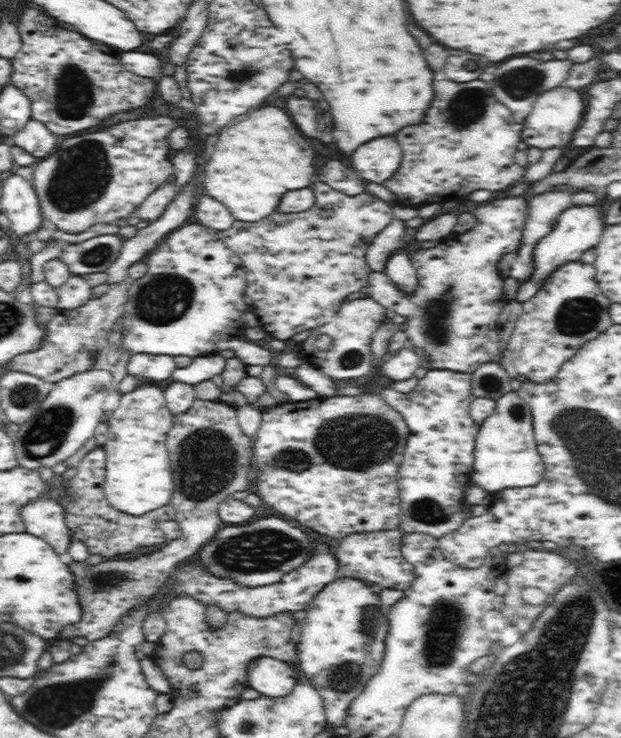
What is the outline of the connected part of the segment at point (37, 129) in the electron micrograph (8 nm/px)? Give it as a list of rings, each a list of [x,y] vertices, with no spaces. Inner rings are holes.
[[[33,119],[26,121],[24,128],[16,132],[12,139],[14,139],[14,146],[18,146],[38,160],[52,154],[52,150],[56,150],[58,142],[62,140],[46,129],[43,122]]]

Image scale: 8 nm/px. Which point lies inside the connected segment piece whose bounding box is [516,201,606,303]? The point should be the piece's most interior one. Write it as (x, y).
(578, 228)

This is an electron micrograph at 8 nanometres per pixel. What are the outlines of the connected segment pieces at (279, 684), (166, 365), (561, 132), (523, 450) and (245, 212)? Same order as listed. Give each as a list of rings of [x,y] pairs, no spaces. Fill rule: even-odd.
[[[260,656],[248,664],[248,686],[262,695],[284,696],[295,685],[297,670],[287,662]]]
[[[132,355],[127,365],[128,373],[160,384],[169,381],[176,368],[174,357],[168,355]]]
[[[552,88],[548,92],[542,92],[534,102],[534,110],[532,110],[527,124],[524,125],[521,138],[530,146],[538,146],[543,151],[544,148],[558,146],[554,150],[558,149],[558,153],[560,153],[563,148],[568,146],[574,128],[580,124],[582,112],[584,112],[584,102],[578,98],[578,92],[568,90],[568,88]]]
[[[515,391],[498,398],[496,408],[480,424],[474,443],[474,466],[472,480],[488,495],[495,495],[506,488],[524,488],[538,484],[544,476],[544,463],[538,452],[538,443],[533,433],[531,408]]]
[[[264,106],[258,110],[252,110],[244,120],[224,128],[214,144],[212,156],[206,156],[206,158],[210,158],[210,162],[202,168],[204,178],[201,177],[206,194],[220,200],[233,214],[233,218],[242,223],[266,218],[268,214],[272,214],[274,206],[278,204],[284,192],[308,188],[314,178],[314,150],[310,142],[304,136],[300,136],[290,116],[278,106]]]

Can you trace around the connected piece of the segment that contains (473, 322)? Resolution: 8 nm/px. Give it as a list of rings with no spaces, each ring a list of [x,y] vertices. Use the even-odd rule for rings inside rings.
[[[524,196],[506,197],[491,201],[482,208],[474,210],[474,218],[478,220],[474,230],[466,231],[458,238],[458,246],[438,244],[430,250],[420,250],[412,258],[417,272],[418,288],[412,296],[404,296],[384,272],[372,272],[368,276],[369,297],[381,304],[386,310],[404,316],[407,334],[412,348],[417,347],[426,354],[431,368],[454,372],[474,372],[480,365],[490,362],[498,356],[497,318],[504,303],[502,300],[502,277],[496,274],[498,260],[509,253],[517,253],[523,243],[524,226],[527,222],[528,205]]]

